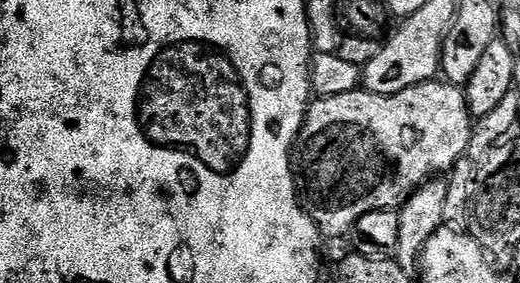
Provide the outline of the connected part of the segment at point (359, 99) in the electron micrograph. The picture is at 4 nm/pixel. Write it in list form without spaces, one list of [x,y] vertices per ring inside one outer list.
[[[448,81],[420,83],[394,95],[376,95],[370,91],[358,89],[351,93],[339,93],[339,97],[314,98],[309,104],[308,111],[305,112],[305,123],[297,135],[295,150],[291,156],[293,174],[297,180],[297,198],[301,200],[305,212],[312,217],[313,224],[317,226],[317,230],[322,236],[350,234],[355,221],[359,221],[359,217],[363,217],[363,213],[400,208],[406,198],[412,195],[418,187],[423,186],[428,179],[434,178],[434,176],[441,177],[451,172],[460,159],[466,158],[469,142],[473,136],[474,122],[473,116],[469,113],[464,90]]]

